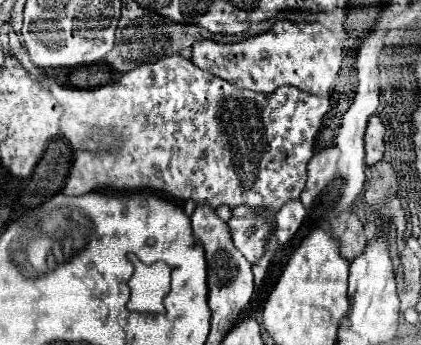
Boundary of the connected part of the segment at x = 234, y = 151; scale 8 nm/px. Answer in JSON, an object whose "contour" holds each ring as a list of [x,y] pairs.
{"contour":[[[178,53],[138,63],[132,71],[122,73],[116,83],[92,83],[92,89],[52,85],[52,93],[64,107],[60,133],[72,145],[74,153],[72,169],[62,193],[84,195],[98,187],[110,187],[116,191],[152,189],[170,199],[192,199],[194,203],[210,205],[212,209],[218,205],[246,205],[252,209],[250,217],[262,217],[272,225],[266,253],[252,265],[254,285],[260,289],[270,259],[278,249],[278,209],[288,201],[300,199],[306,185],[306,163],[314,155],[314,139],[322,125],[322,117],[330,107],[328,97],[318,97],[292,85],[276,89],[274,93],[248,91],[198,69],[190,59]]]}

